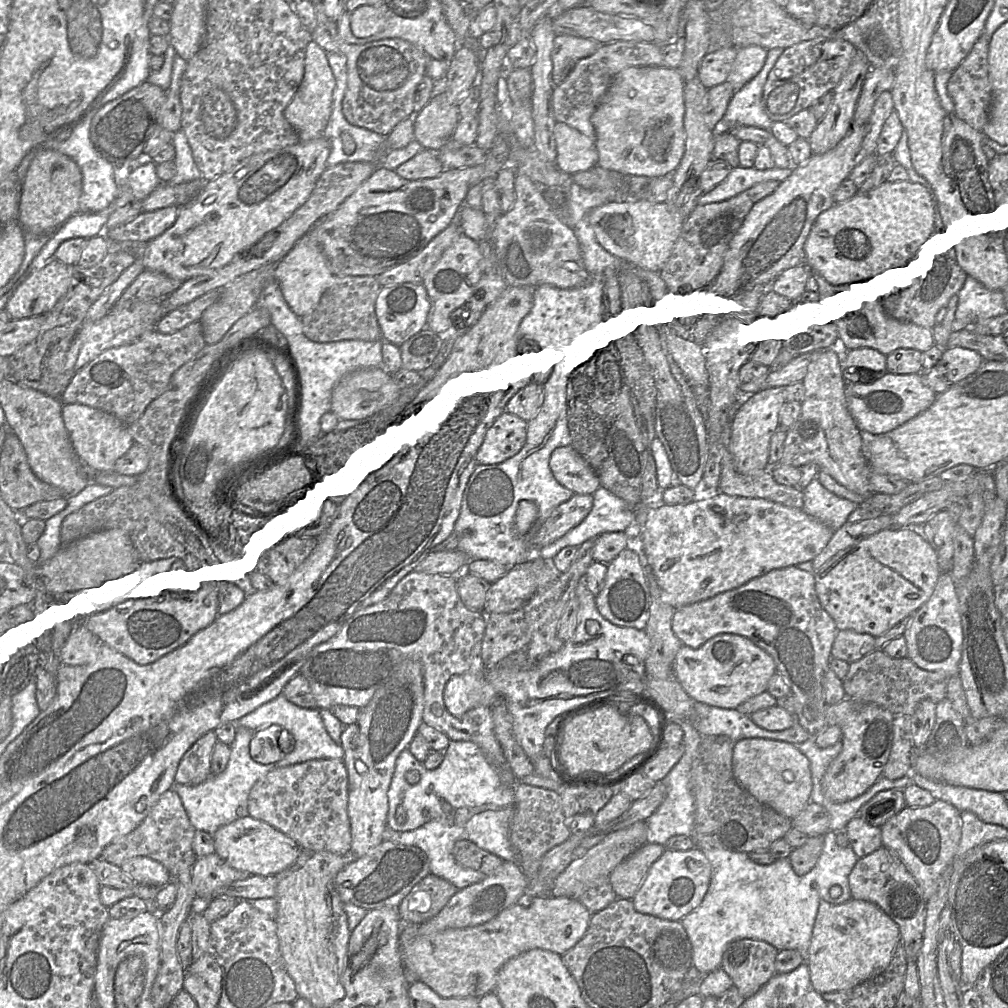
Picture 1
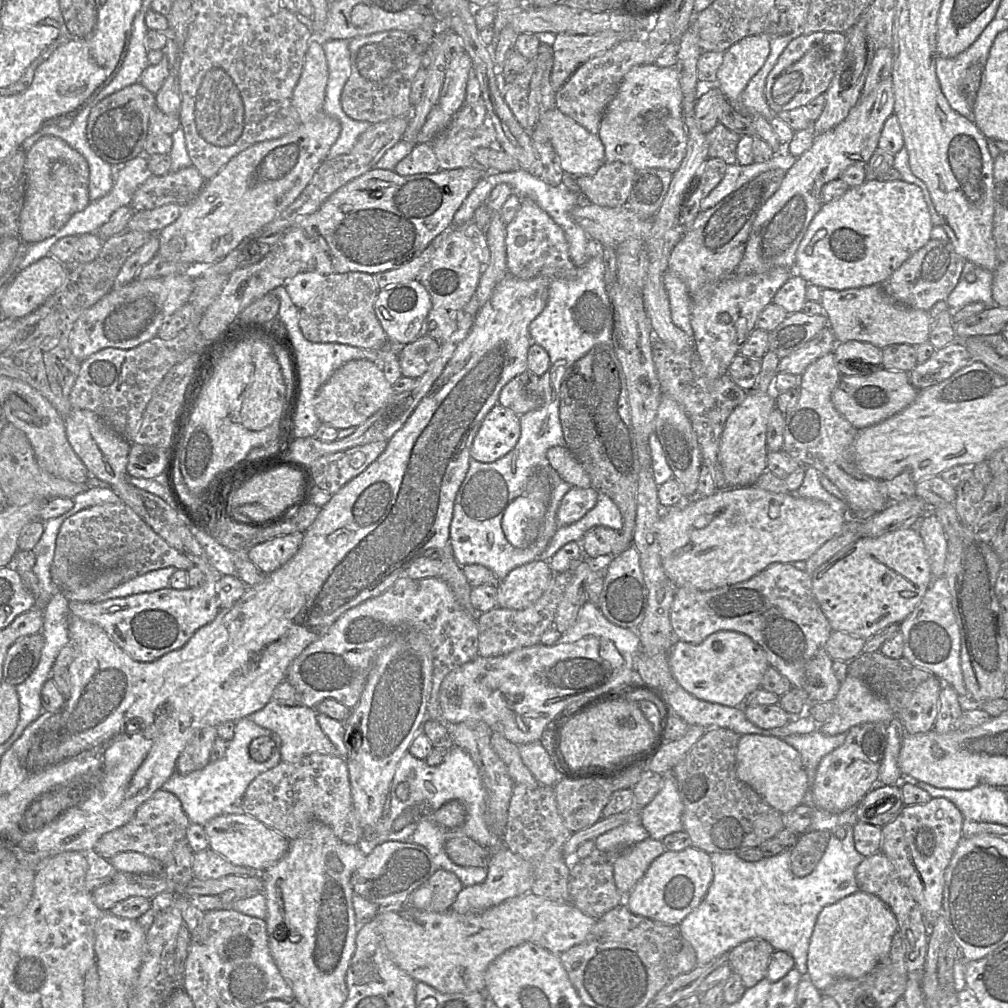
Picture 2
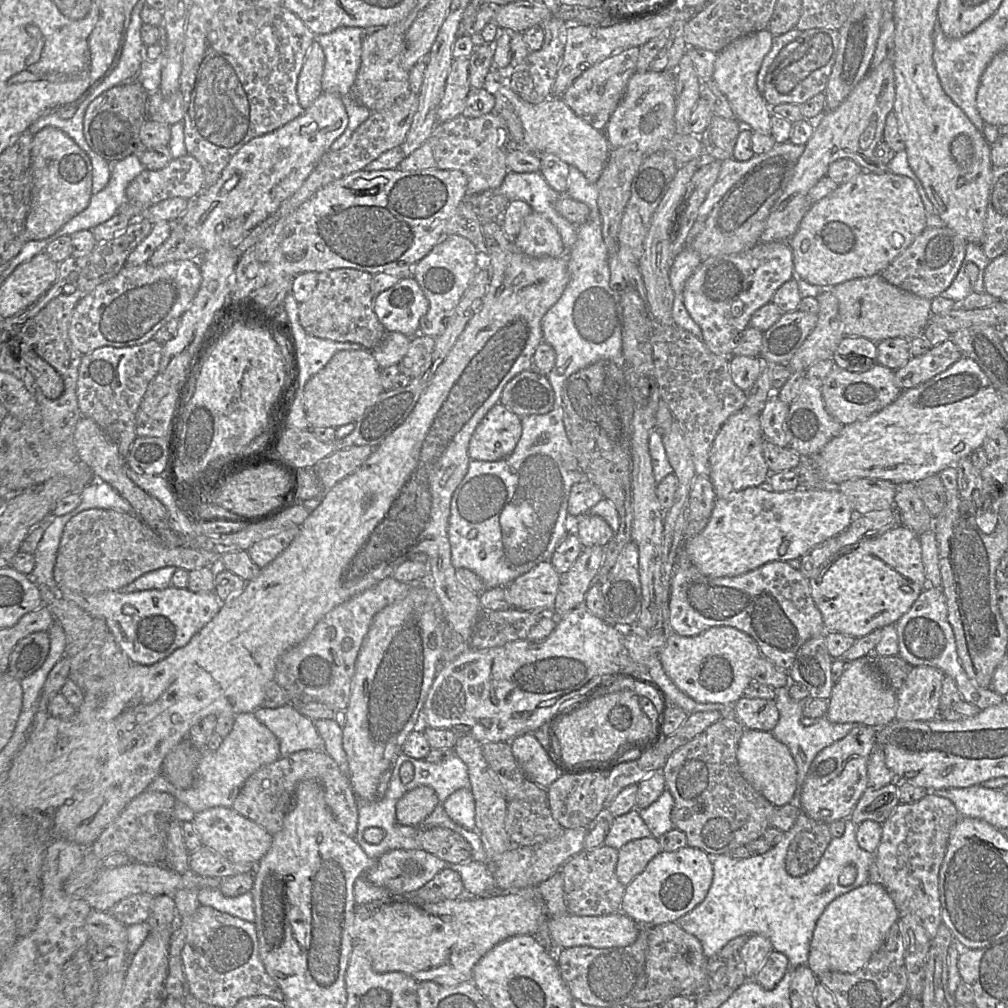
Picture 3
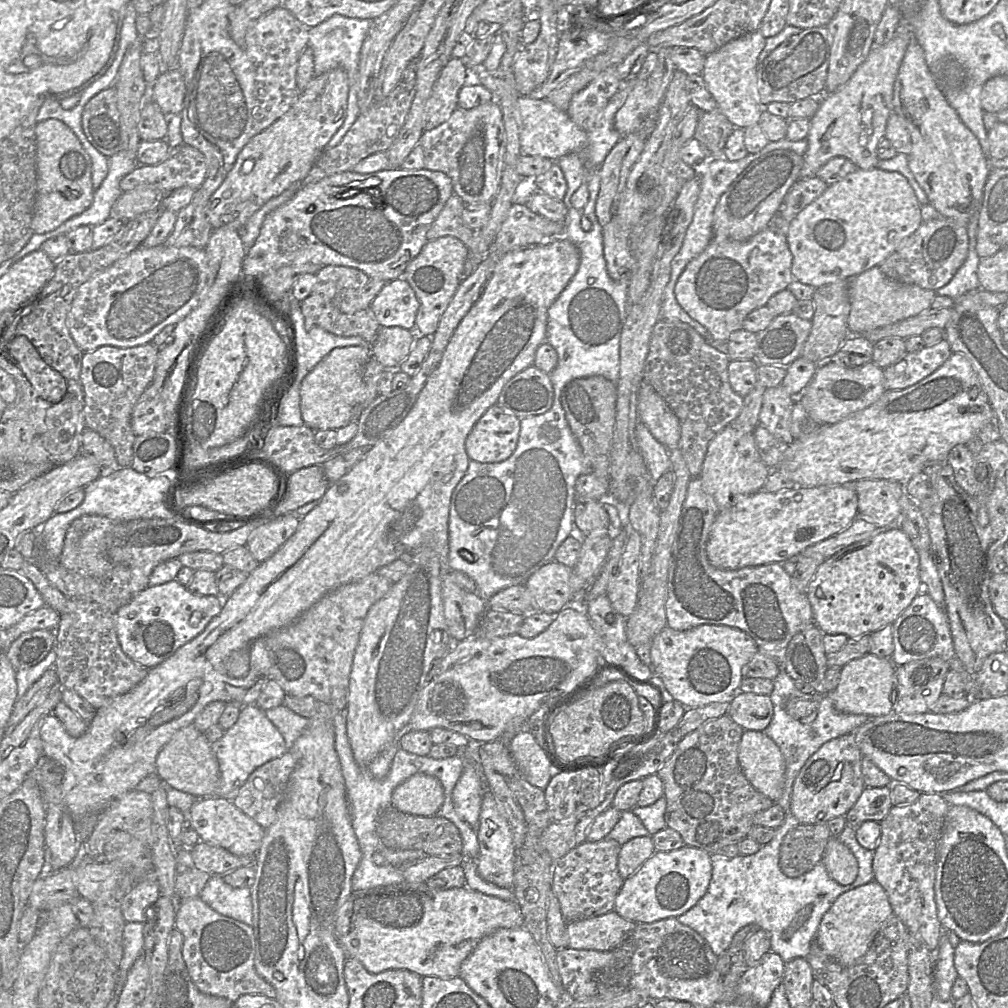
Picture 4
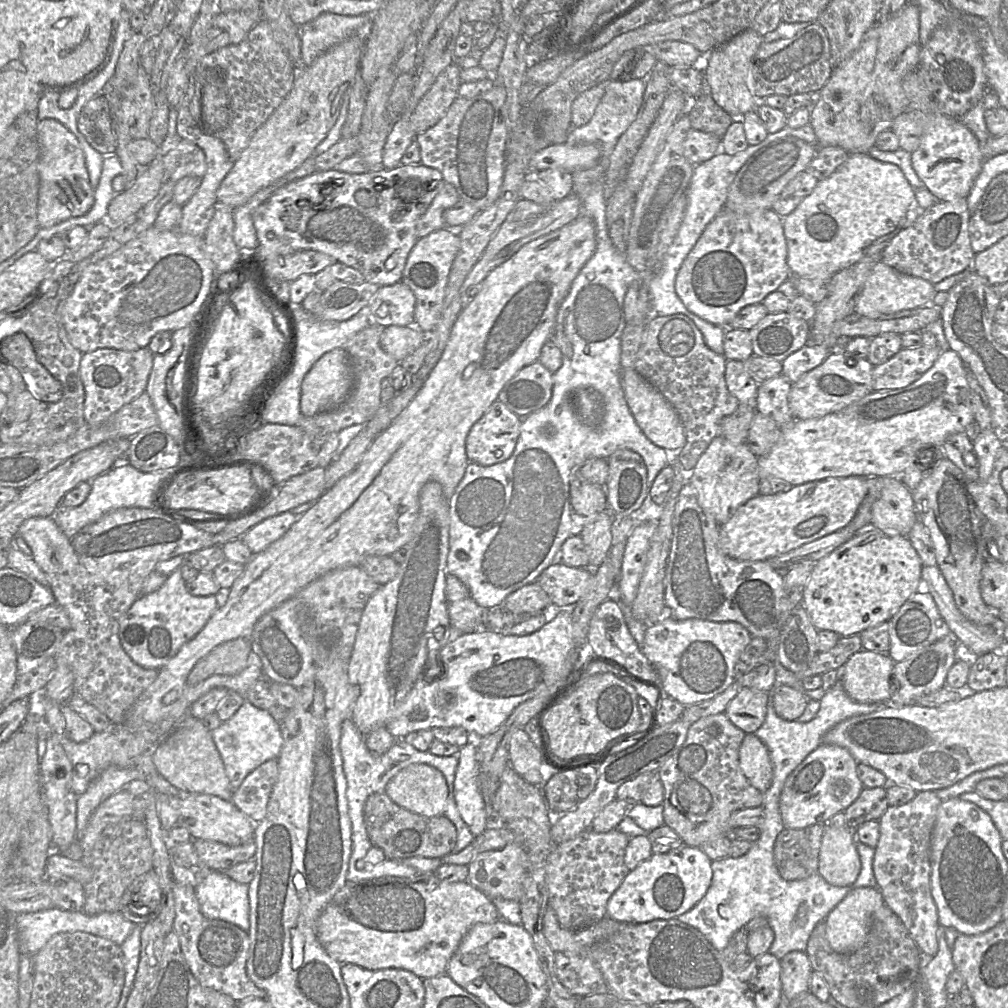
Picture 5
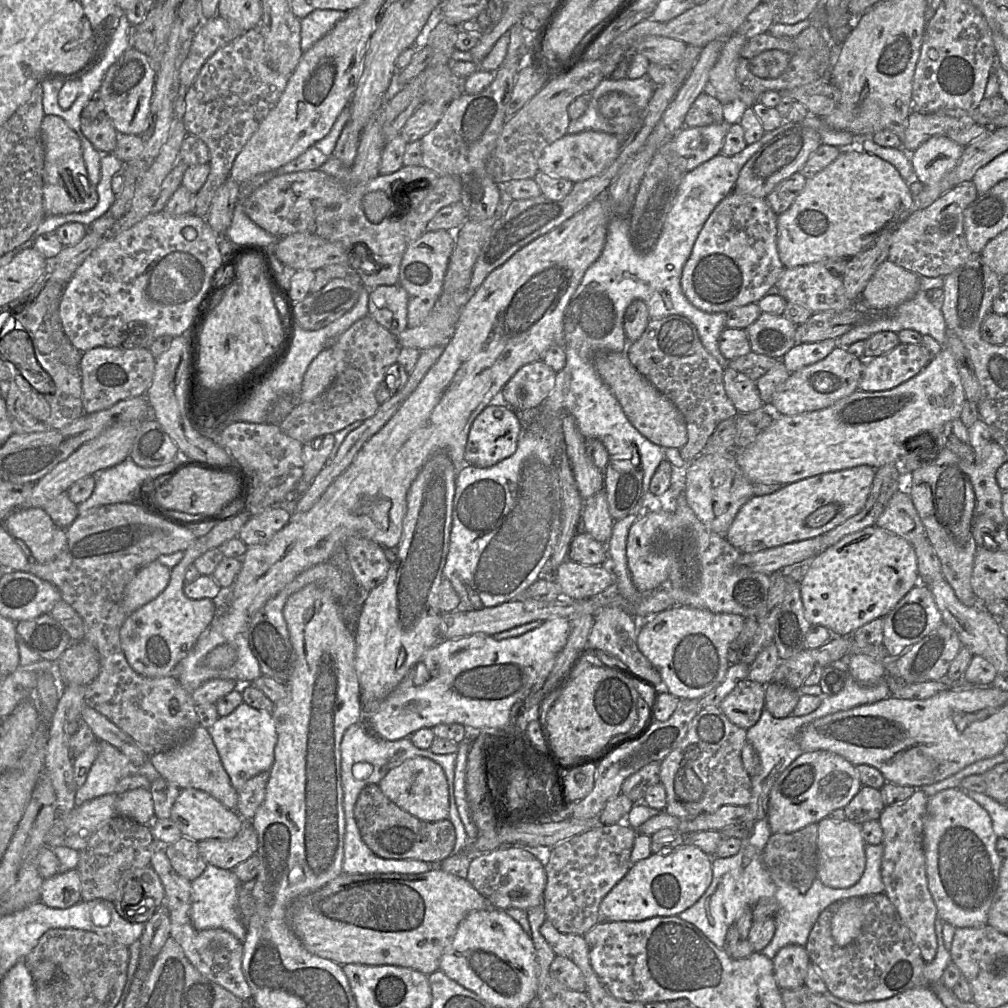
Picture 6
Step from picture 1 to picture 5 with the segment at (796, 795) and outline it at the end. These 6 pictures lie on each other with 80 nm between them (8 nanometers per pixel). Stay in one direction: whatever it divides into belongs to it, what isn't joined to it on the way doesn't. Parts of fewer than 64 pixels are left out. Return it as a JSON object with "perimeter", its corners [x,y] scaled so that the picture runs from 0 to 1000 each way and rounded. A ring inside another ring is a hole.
{"perimeter":[[[740,727],[733,743],[733,760],[744,778],[759,787],[766,775],[766,759],[759,738],[748,728]]]}

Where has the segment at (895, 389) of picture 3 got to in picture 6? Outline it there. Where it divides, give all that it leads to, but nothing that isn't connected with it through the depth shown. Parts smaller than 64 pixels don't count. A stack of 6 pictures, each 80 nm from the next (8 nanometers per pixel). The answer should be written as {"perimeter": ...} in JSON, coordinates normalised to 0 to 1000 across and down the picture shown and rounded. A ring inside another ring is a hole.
{"perimeter":[[[829,344],[816,357],[784,370],[765,397],[769,412],[792,412],[817,406],[851,387],[857,366],[857,356],[849,355],[838,346]]]}

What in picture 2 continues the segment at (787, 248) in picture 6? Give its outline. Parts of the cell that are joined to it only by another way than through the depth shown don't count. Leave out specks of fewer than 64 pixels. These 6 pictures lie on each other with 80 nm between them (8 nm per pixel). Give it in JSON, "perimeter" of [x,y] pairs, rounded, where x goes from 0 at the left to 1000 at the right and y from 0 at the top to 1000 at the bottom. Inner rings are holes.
{"perimeter":[[[895,178],[886,180],[858,179],[858,181],[849,186],[842,188],[832,196],[817,201],[813,209],[806,217],[802,227],[794,240],[790,250],[790,261],[786,272],[792,272],[798,276],[802,282],[810,283],[814,286],[826,288],[839,288],[842,286],[852,286],[875,281],[889,267],[891,267],[901,256],[903,256],[910,248],[919,243],[924,237],[926,221],[924,213],[918,199],[915,188],[906,182],[899,181]]]}

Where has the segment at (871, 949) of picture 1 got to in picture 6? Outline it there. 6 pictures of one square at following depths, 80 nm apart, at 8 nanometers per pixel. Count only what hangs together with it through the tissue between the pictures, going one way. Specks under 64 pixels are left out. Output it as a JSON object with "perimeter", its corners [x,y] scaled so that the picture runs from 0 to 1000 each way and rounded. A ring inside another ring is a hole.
{"perimeter":[[[844,890],[834,895],[824,913],[824,927],[832,938],[839,938],[853,927],[856,916],[856,891]]]}

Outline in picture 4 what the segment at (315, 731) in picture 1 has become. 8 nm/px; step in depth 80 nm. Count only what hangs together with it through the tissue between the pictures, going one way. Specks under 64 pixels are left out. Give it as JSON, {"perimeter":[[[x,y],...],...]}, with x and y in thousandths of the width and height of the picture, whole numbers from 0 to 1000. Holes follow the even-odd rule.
{"perimeter":[[[280,698],[263,704],[262,708],[280,729],[285,745],[302,726],[307,717],[307,713],[297,710]]]}

